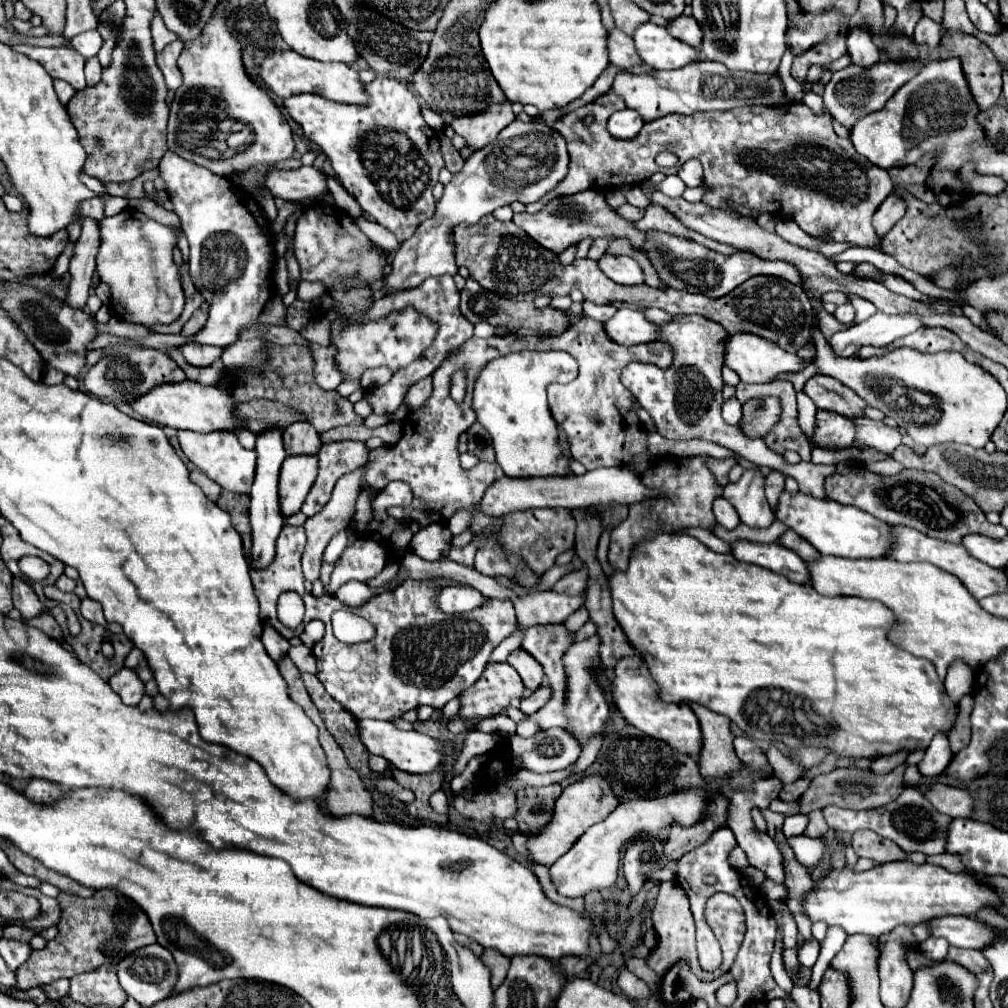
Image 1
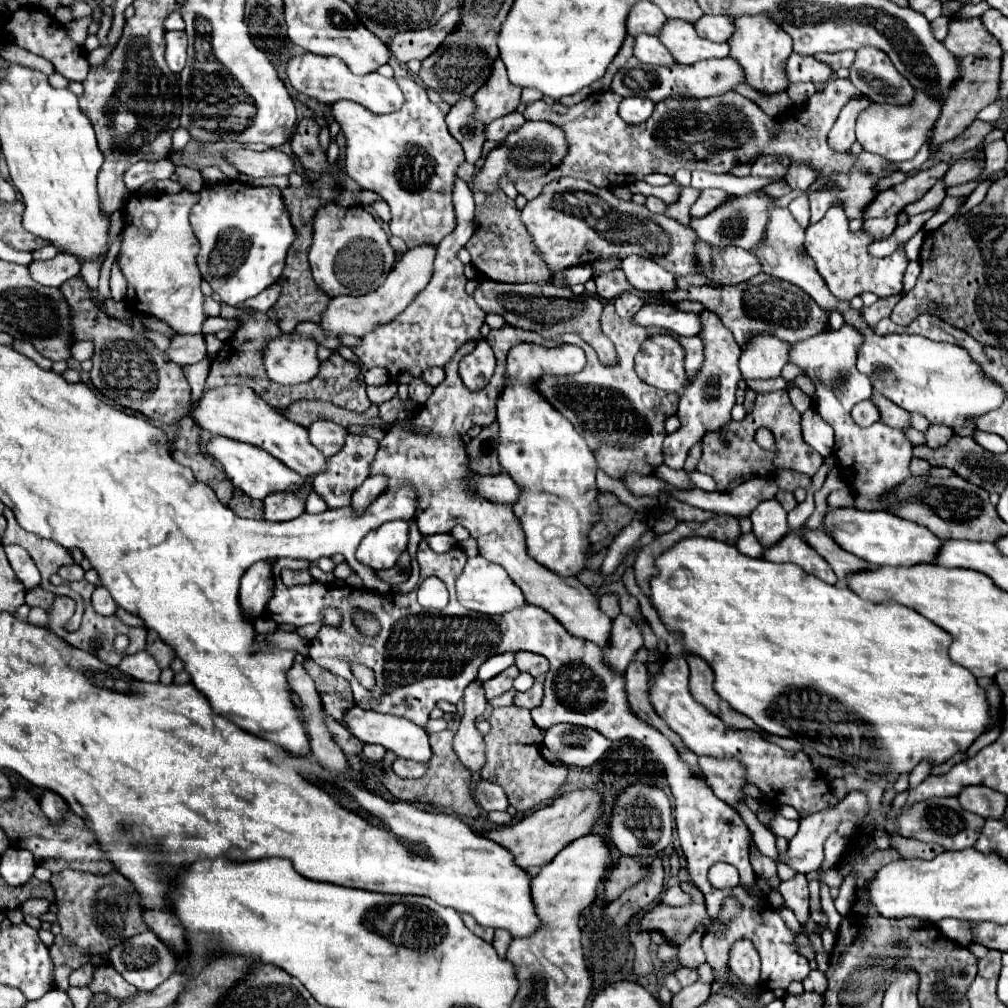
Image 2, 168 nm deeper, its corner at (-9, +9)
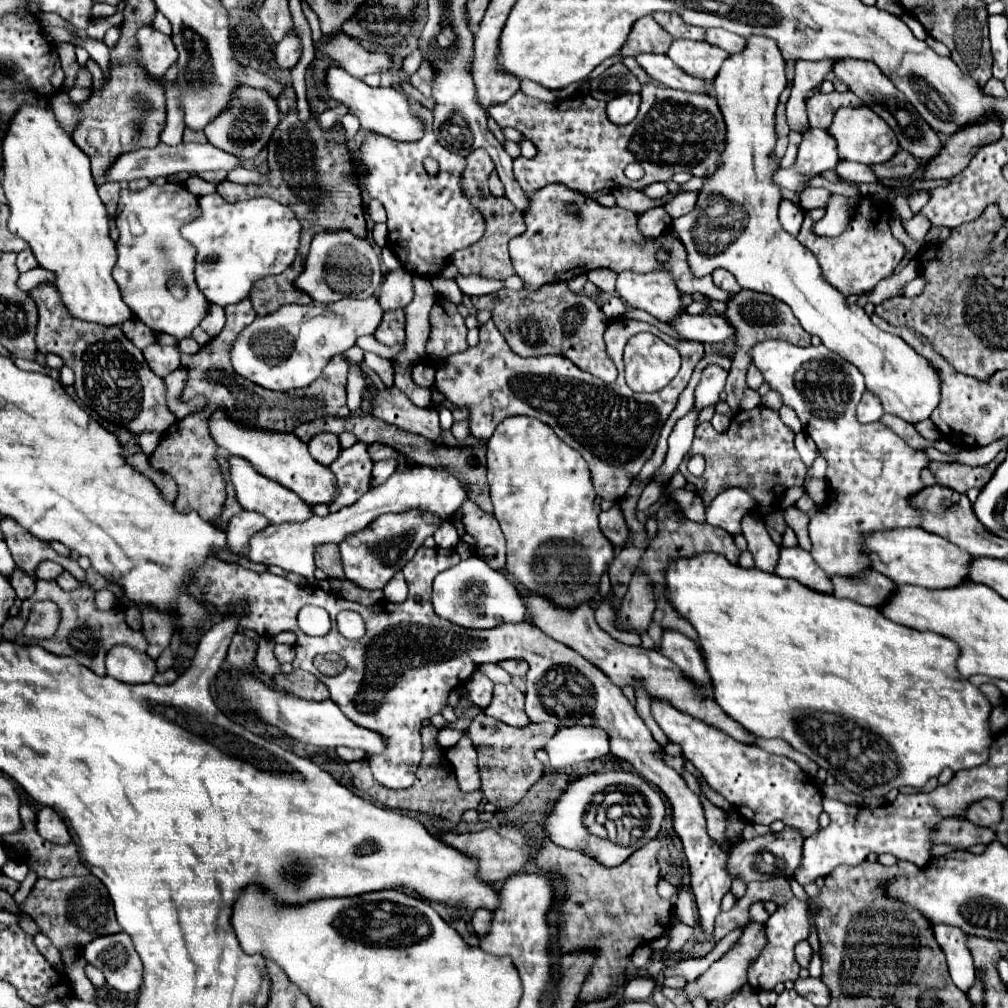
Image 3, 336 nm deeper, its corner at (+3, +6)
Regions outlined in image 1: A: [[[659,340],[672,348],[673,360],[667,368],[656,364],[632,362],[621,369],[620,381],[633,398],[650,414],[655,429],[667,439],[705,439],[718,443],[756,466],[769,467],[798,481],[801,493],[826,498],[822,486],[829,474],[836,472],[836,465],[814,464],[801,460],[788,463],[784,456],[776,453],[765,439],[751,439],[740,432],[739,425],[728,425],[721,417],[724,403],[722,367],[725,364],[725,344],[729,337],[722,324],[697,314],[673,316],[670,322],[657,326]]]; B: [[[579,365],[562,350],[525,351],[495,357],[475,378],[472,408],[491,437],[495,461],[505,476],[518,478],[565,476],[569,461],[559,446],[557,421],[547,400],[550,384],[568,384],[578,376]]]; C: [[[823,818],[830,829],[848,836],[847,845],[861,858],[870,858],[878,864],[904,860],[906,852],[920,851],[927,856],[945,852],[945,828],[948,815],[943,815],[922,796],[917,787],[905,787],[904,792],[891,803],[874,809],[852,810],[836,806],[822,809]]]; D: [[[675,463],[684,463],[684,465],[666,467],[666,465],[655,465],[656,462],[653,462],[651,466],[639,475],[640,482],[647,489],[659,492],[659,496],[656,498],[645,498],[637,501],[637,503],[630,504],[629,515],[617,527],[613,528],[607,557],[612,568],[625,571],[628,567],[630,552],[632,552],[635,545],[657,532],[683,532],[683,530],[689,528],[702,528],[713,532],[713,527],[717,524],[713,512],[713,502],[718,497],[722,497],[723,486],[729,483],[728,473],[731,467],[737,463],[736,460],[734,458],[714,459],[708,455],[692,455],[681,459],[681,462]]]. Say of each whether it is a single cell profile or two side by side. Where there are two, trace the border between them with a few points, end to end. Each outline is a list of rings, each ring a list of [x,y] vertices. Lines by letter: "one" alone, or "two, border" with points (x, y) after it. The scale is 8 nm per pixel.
A: one
B: one
C: two, border (847, 835), (858, 829), (873, 830), (881, 836), (893, 840), (905, 852)
D: two, border (709, 457), (706, 464), (715, 478), (723, 485)

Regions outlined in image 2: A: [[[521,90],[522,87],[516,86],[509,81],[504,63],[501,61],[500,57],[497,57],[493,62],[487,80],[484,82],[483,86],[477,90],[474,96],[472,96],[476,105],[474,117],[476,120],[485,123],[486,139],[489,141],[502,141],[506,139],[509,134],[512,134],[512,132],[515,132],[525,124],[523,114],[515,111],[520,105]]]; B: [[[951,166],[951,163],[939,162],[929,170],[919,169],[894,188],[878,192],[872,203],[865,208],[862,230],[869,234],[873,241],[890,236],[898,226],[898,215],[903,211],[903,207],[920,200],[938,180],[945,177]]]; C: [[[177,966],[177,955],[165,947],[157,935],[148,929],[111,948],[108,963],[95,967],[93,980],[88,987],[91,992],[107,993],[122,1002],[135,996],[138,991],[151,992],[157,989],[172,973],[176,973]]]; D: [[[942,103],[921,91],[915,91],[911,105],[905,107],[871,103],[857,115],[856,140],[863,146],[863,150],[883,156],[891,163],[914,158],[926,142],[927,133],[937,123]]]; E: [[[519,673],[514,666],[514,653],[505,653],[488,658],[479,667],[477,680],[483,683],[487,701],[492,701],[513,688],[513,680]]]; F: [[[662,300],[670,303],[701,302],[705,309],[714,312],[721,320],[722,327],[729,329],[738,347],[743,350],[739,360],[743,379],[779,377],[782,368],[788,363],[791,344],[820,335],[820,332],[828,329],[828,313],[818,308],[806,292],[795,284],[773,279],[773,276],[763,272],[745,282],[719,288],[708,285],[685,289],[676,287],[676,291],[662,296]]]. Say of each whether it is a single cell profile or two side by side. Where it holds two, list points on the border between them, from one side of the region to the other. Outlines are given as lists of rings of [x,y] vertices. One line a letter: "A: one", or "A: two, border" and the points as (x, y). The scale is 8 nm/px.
A: two, border (515, 112), (511, 111), (497, 117), (486, 125)
B: two, border (897, 215), (891, 214), (864, 219)
C: two, border (107, 963), (123, 977), (138, 990)
D: one
E: two, border (513, 665), (506, 667), (483, 683)
F: two, border (790, 344), (775, 335), (759, 334), (743, 349)

